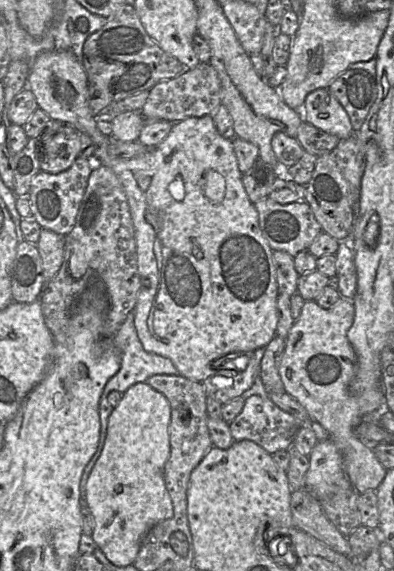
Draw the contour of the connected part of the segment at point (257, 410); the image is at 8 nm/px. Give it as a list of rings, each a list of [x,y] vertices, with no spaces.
[[[257,393],[245,400],[242,411],[229,426],[234,441],[251,440],[273,455],[279,450],[289,450],[302,424],[275,405],[266,393]]]

